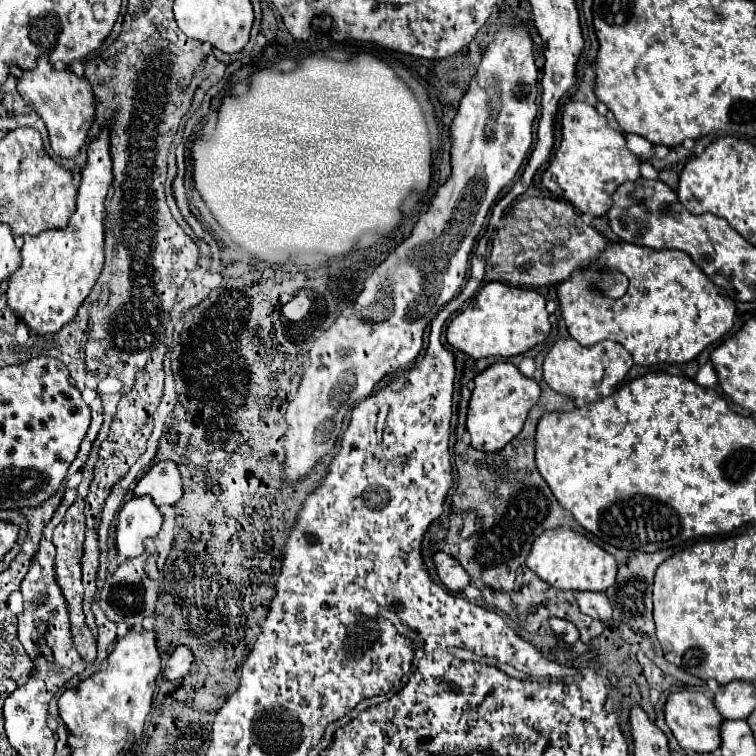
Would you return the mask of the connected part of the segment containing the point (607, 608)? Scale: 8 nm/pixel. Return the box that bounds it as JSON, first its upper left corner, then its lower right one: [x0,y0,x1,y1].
[575,592,611,620]

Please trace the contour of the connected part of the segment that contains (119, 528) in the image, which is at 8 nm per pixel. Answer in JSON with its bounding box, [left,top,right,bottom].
[115,498,163,558]

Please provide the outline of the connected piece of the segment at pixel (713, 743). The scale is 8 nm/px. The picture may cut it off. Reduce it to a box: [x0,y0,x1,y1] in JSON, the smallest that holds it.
[665,690,719,752]

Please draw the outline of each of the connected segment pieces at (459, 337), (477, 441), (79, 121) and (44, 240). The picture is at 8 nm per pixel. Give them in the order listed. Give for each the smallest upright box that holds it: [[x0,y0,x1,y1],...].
[[447,282,551,360],[467,362,541,452],[17,56,95,158],[7,126,113,334]]

